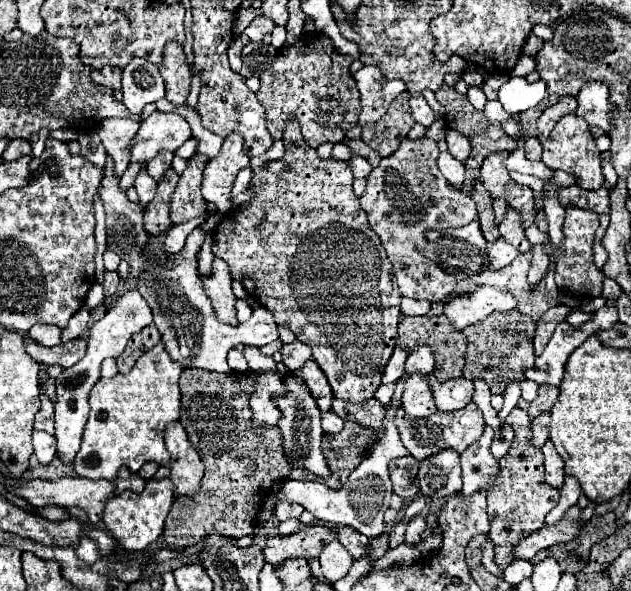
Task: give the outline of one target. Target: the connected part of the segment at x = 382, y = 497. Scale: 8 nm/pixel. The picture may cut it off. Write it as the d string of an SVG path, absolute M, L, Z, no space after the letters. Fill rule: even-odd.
M394 404L386 408L386 418L384 418L384 438L376 444L372 454L362 460L362 464L348 476L348 482L340 490L332 490L320 482L298 482L298 480L288 480L282 488L282 496L290 502L296 502L304 506L308 512L312 512L314 518L322 522L332 522L332 524L346 524L354 528L356 532L372 538L378 538L386 534L386 524L384 524L384 512L390 508L390 496L392 496L392 484L388 476L388 462L398 456L406 456L408 450L400 442L398 430L394 426Z

